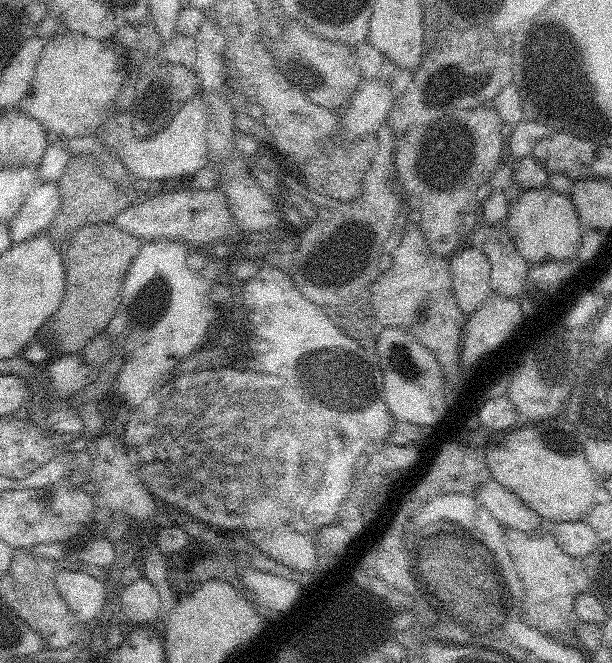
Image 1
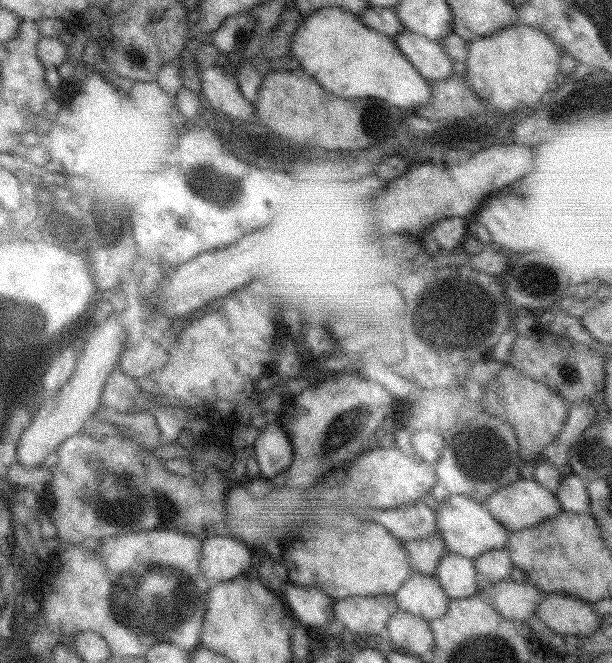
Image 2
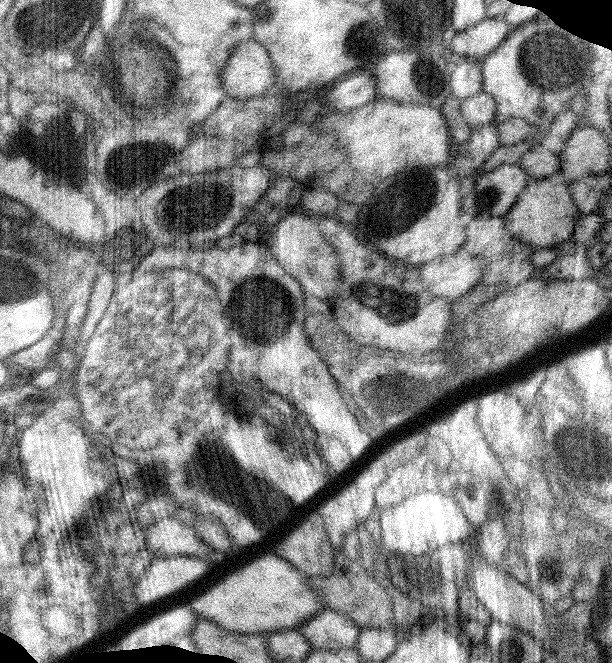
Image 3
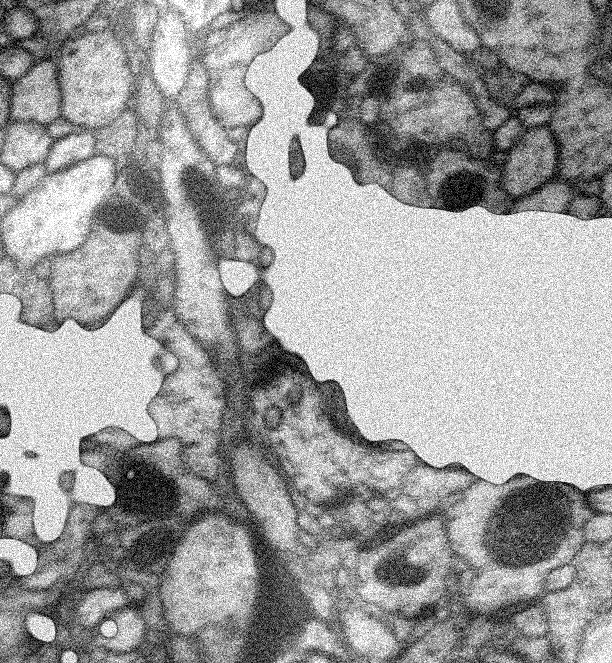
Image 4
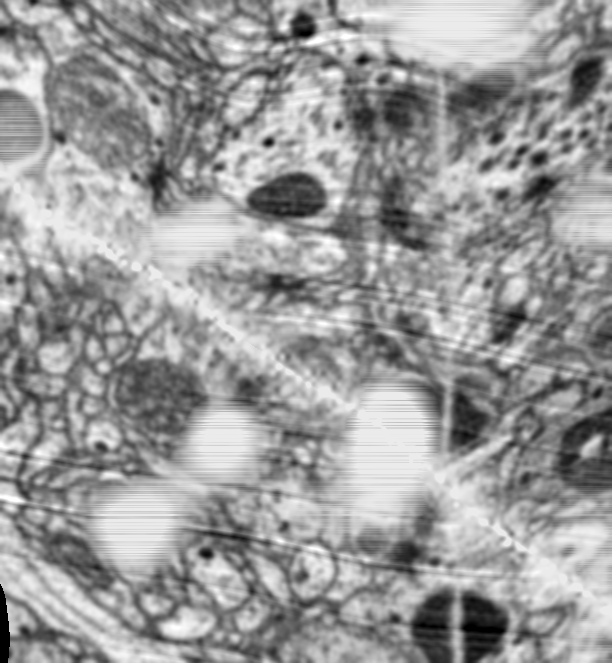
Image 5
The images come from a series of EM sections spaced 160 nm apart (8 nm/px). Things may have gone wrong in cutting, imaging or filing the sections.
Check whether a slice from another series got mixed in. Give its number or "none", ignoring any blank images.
5

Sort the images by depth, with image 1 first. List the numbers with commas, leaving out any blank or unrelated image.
1, 3, 2, 4

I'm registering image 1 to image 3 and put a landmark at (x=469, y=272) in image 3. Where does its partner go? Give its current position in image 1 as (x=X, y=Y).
(x=476, y=263)

